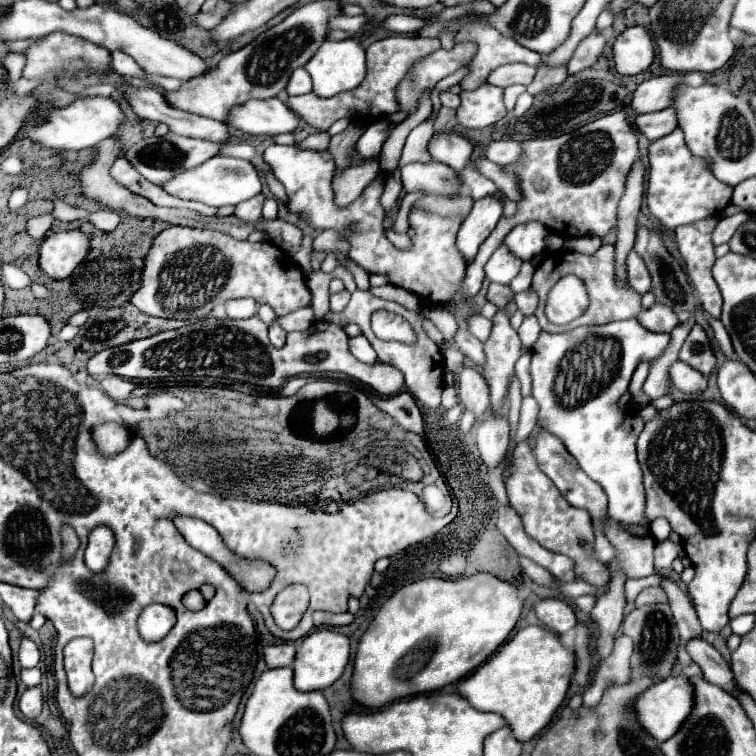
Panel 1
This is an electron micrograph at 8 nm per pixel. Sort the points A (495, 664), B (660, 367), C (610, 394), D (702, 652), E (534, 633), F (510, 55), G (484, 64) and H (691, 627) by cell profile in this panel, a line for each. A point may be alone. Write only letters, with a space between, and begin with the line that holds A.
A E
B
C
D
F G
H

